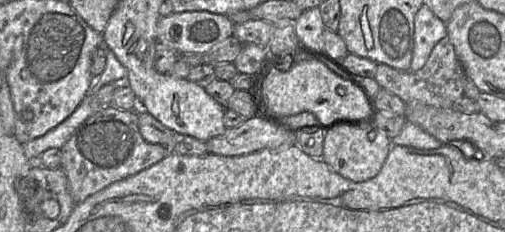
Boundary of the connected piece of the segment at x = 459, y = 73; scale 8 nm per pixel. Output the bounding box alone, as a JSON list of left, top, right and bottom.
[374,37,466,108]

